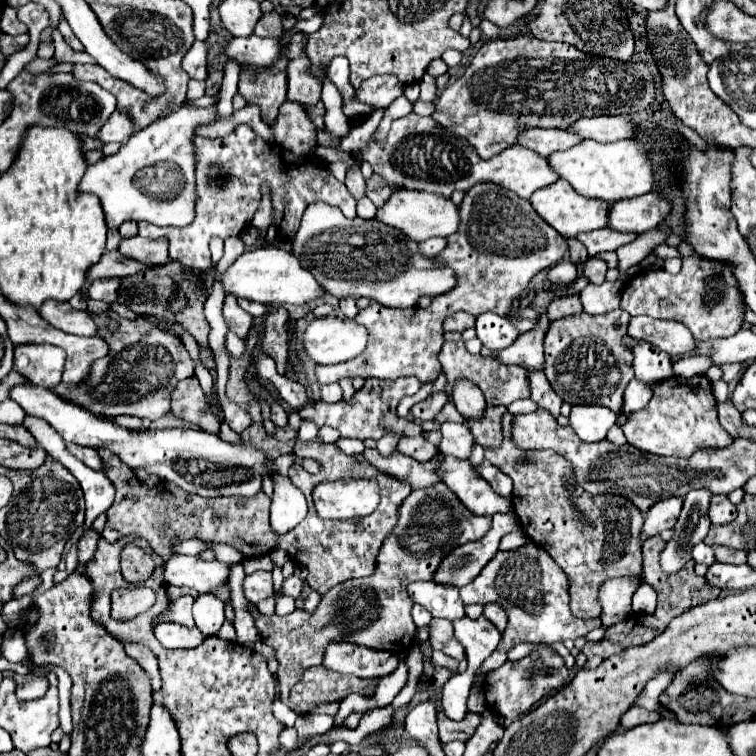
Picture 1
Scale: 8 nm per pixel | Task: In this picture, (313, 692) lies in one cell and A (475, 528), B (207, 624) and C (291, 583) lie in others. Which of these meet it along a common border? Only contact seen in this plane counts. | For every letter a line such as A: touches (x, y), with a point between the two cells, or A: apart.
A: touches (300, 678)
B: apart
C: apart

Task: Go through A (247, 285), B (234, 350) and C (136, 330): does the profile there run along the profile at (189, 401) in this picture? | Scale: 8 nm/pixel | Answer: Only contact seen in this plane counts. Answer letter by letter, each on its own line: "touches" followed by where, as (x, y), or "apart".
A: apart
B: apart
C: touches (174, 388)

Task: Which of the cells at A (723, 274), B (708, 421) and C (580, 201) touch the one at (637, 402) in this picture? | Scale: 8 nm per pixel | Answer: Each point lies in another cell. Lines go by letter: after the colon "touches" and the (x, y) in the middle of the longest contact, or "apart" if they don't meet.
A: apart
B: touches (647, 403)
C: apart

